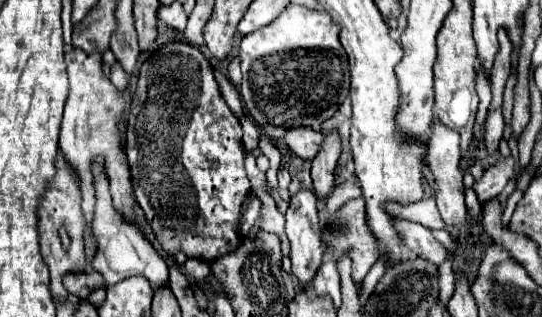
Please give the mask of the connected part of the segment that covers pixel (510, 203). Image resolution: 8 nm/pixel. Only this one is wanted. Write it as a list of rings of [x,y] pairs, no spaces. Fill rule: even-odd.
[[[515,189],[515,193],[507,199],[507,207],[505,207],[505,211],[503,211],[503,217],[501,217],[501,225],[509,225],[509,221],[511,221],[511,215],[513,215],[513,211],[515,211],[515,205],[517,205],[517,201],[523,197],[523,191],[519,191],[519,189]]]

